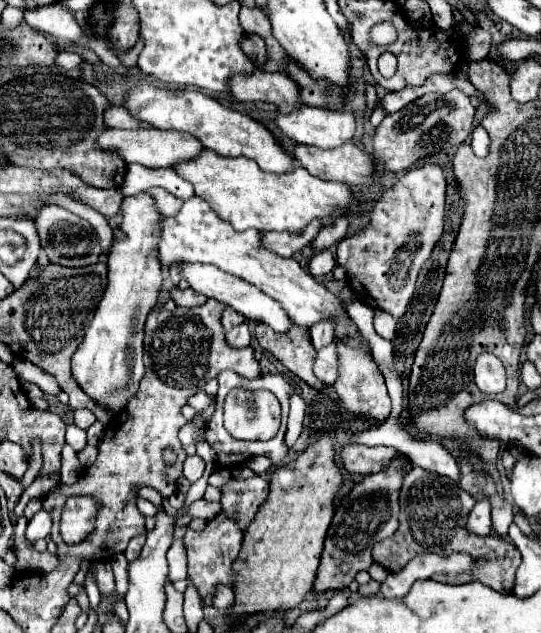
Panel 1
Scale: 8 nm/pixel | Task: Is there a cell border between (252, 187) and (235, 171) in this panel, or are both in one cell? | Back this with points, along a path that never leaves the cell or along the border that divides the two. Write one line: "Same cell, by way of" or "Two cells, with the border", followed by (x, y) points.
Same cell, by way of (240, 183)

